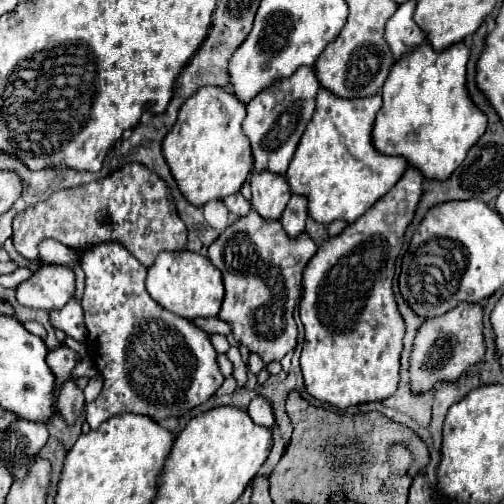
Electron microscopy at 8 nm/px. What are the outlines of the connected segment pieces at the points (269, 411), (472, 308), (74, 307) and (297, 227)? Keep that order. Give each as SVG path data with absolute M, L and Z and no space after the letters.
M257 396L249 408L247 408L249 416L253 418L253 422L261 424L261 426L273 426L275 424L275 416L273 416L273 406L265 396Z
M473 302L457 304L457 308L423 322L417 332L415 348L411 352L411 386L413 392L425 392L437 382L457 380L469 366L481 362L485 356L483 336L483 308Z
M71 298L63 308L51 312L51 324L53 328L61 328L67 336L73 336L75 340L83 342L87 328L83 322L83 306L81 300Z
M293 194L289 204L287 204L287 208L285 208L285 212L281 214L279 222L283 224L283 228L285 228L285 232L289 236L297 236L297 234L301 234L305 230L305 220L309 218L307 202L309 200L305 196Z

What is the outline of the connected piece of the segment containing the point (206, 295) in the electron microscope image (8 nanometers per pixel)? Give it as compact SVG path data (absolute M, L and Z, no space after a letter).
M189 250L161 252L155 264L147 270L147 292L165 310L183 316L187 320L217 316L223 302L223 278L221 272L211 264L209 258L197 256Z

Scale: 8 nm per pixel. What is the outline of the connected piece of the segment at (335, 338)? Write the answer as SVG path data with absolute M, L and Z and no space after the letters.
M409 166L401 180L381 198L365 216L349 224L339 236L329 238L319 246L317 254L309 260L303 272L303 300L301 322L305 326L305 346L301 352L301 370L305 386L311 396L335 406L349 408L357 404L383 402L397 392L405 322L397 308L393 294L395 260L403 246L403 234L411 224L417 204L421 200L423 174L415 166Z

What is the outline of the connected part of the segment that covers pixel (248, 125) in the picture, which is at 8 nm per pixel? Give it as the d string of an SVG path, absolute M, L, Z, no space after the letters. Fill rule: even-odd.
M309 66L297 68L293 76L279 78L271 86L263 88L249 104L247 104L247 118L243 120L243 132L251 142L253 148L253 172L271 170L275 174L285 174L291 162L291 156L315 114L315 96L319 90L319 80L315 70ZM277 90L281 92L283 100L277 100Z

